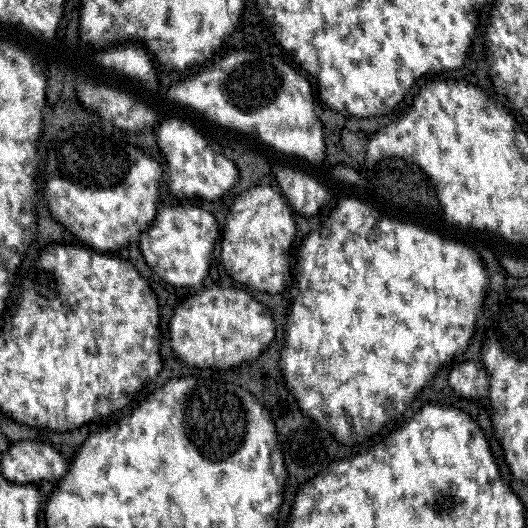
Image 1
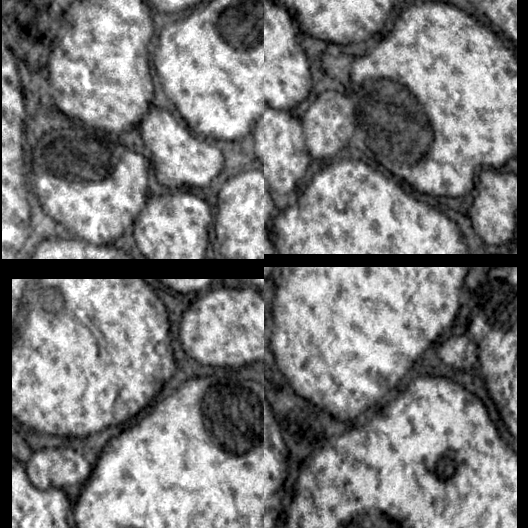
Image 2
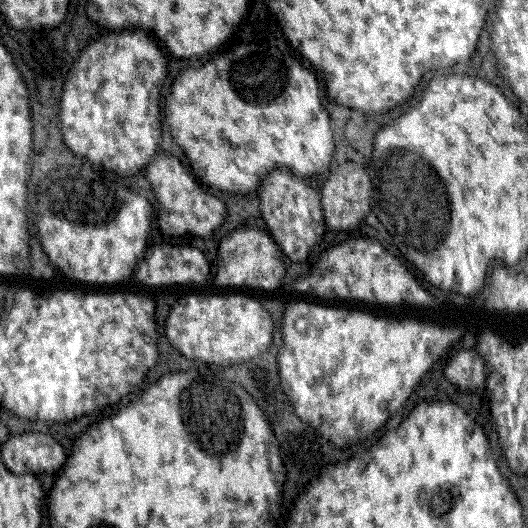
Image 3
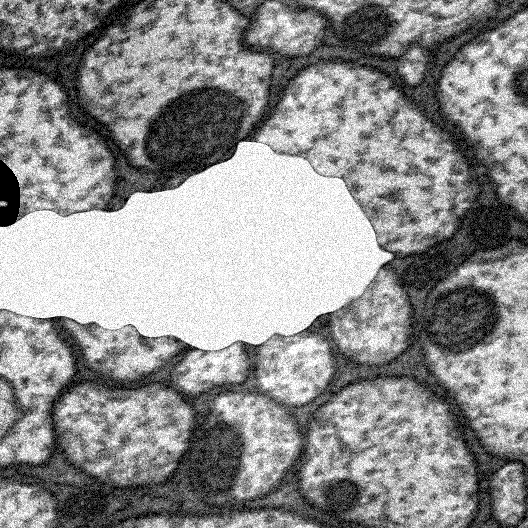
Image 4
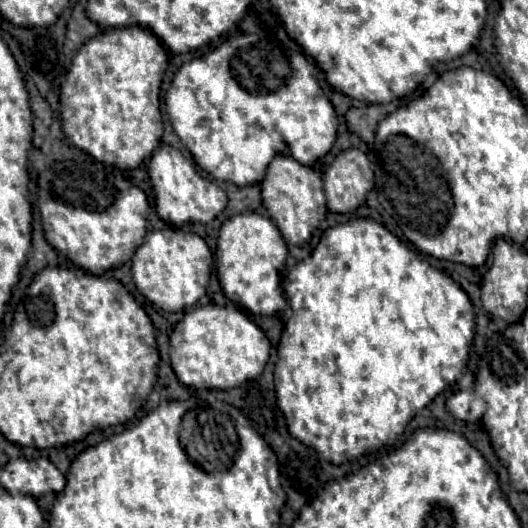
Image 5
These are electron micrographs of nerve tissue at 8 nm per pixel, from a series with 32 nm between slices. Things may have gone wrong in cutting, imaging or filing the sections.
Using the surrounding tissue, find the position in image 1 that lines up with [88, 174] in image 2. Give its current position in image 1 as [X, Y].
[99, 180]

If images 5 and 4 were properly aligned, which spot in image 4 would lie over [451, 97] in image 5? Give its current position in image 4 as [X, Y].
[107, 96]

